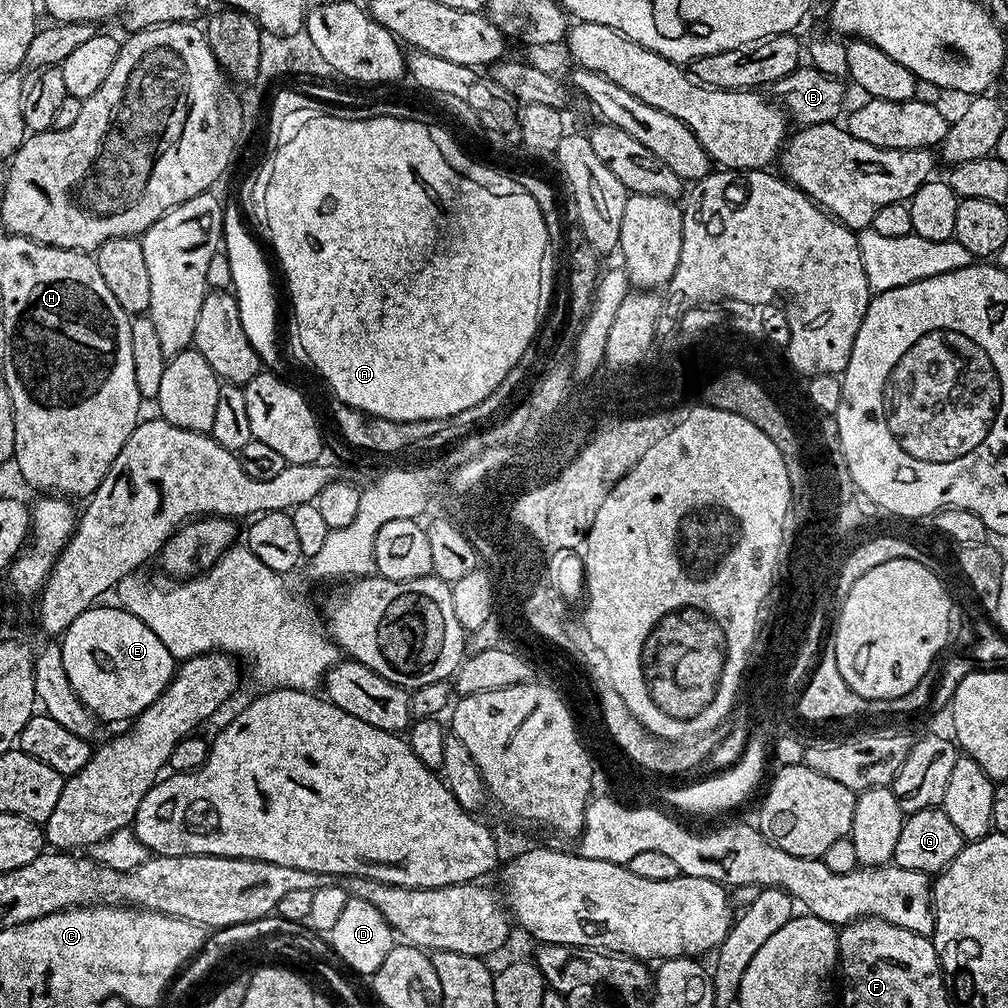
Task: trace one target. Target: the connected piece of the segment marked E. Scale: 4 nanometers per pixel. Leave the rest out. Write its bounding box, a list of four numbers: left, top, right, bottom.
[59,606,178,721]

